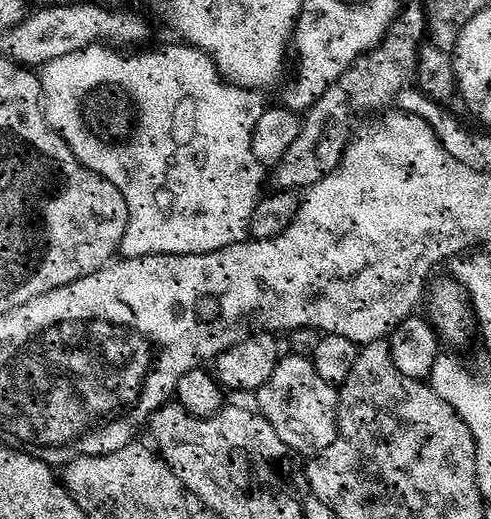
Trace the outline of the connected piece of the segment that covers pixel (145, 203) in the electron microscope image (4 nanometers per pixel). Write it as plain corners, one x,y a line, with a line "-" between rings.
90,44
87,48
82,50
74,50
70,54
62,54
60,58
54,58
49,64
43,65
39,69
38,75
40,77
40,95
44,106
44,116
48,119
48,124
60,135
63,140
70,146
72,153
88,167
91,172
97,172
102,178
109,180
117,190
122,194
124,199
124,206
126,209
127,220
124,226
124,237
118,241
118,248
121,248
125,257
131,258
133,256
155,256
157,254
171,254
174,256
184,256
186,253
198,254
199,252
213,252
219,248
225,248
231,244
237,244
239,240
249,239
250,233
248,231
248,219
252,216
254,206
258,202
258,195
256,196
256,183
260,180
260,172
262,172
262,165
256,161
252,153
252,131
254,130
254,122
258,122
258,118
263,114
266,101
263,100
259,91
251,88
238,88
231,82
225,82
220,73
216,71
216,63
212,61
211,56
206,52
201,52
199,48
191,46
183,46
184,48
168,48
164,53
158,56
128,56
124,57
123,51
117,50
112,46
105,46
102,44

